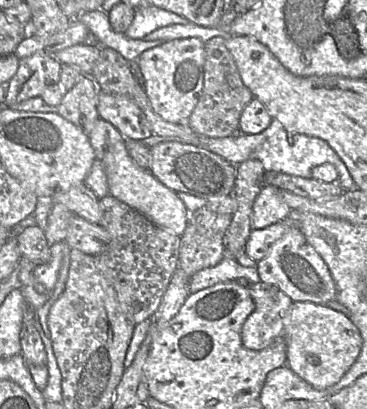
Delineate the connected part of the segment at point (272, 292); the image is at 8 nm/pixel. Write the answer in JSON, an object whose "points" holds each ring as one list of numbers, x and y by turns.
{"points":[[264,282,250,284,247,289,255,309,244,322,241,337,247,349,259,351,269,346,275,338,283,336,284,318,293,300,277,287]]}

